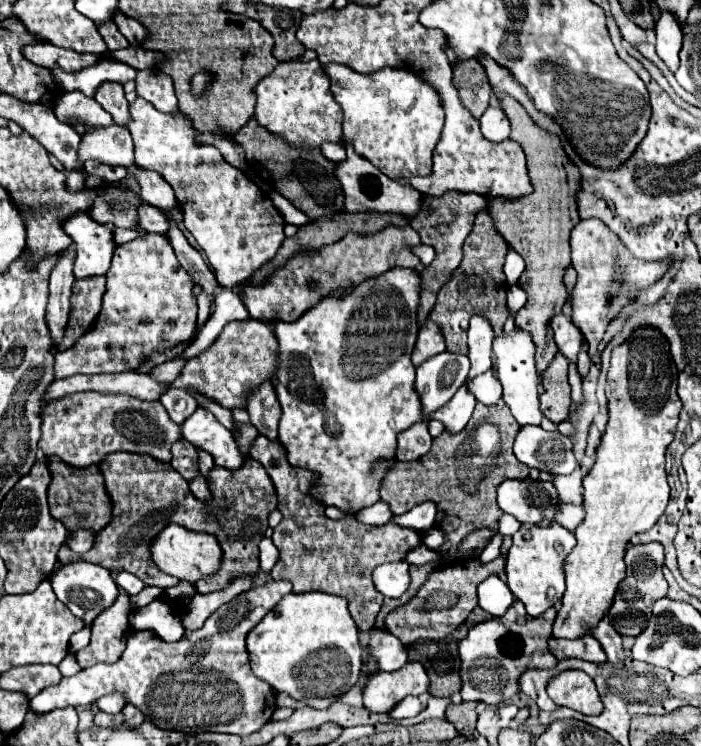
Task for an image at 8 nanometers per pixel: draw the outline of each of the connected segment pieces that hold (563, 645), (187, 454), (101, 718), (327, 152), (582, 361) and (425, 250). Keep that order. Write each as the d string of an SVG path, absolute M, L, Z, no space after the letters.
M590 634L582 636L580 640L548 640L550 652L562 660L562 658L580 658L594 664L604 664L606 656L600 648L600 642L596 642Z
M184 438L172 446L172 468L182 474L184 480L194 480L198 476L198 452Z
M98 712L96 718L94 718L94 724L96 724L96 726L102 726L102 728L116 728L116 726L122 724L122 714Z
M328 142L328 144L324 144L322 154L324 154L328 160L336 162L336 164L340 164L340 162L346 160L346 150L344 150L342 144L332 144L332 142Z
M584 344L580 356L578 356L578 362L576 362L576 368L578 368L578 374L580 378L584 378L590 370L590 358L588 358L588 344Z
M418 244L416 248L412 248L412 252L418 256L418 260L422 264L430 264L434 260L434 252L432 252L432 246L426 246L426 244Z

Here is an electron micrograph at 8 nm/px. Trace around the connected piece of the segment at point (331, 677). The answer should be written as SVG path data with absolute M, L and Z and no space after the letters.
M288 594L248 634L252 672L278 692L326 708L346 694L360 676L362 648L358 628L348 612L348 600L332 594Z

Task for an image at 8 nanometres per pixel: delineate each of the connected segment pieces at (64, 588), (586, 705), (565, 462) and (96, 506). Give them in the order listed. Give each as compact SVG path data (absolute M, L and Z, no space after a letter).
M78 560L78 562L72 562L72 564L60 566L54 572L54 576L50 576L50 584L52 584L52 590L54 590L56 598L62 604L66 604L72 610L72 614L82 618L86 624L92 624L94 618L104 608L108 608L118 596L118 586L112 580L110 572L106 568L102 568L102 566L86 562L86 560Z
M568 670L554 676L548 682L548 694L558 706L572 708L586 716L598 716L604 710L596 684L592 684L592 678L580 670Z
M522 426L514 442L516 458L528 468L550 474L570 474L576 468L572 442L560 432L546 432L540 426Z
M48 456L48 470L52 474L52 482L48 486L48 504L50 504L50 514L60 520L70 532L78 528L90 528L94 532L100 532L104 526L110 524L112 520L112 500L106 492L104 478L98 470L94 468L72 468L68 464L62 464L58 456Z

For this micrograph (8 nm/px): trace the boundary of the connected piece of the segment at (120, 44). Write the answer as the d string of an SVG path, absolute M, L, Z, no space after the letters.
M108 20L104 24L98 24L98 30L100 30L100 36L104 38L104 42L108 44L108 50L110 52L128 46L128 40L120 34L120 30L116 28L116 24L112 20Z

